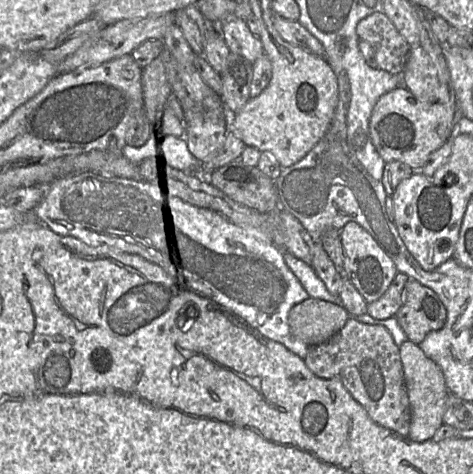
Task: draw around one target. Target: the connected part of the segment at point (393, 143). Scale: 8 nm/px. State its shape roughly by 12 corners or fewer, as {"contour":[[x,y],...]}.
{"contour":[[382,95],[369,134],[385,163],[419,170],[453,137],[441,103]]}

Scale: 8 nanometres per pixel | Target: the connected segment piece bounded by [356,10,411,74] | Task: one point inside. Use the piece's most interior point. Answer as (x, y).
(391, 50)

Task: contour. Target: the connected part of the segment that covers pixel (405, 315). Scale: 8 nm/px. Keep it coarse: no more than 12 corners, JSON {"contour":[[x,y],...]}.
{"contour":[[409,278],[394,316],[418,345],[444,326],[447,311],[432,289]]}

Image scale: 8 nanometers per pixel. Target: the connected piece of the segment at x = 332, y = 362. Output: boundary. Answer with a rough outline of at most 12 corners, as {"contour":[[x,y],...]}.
{"contour":[[349,317],[303,359],[403,437],[410,402],[382,325]]}

